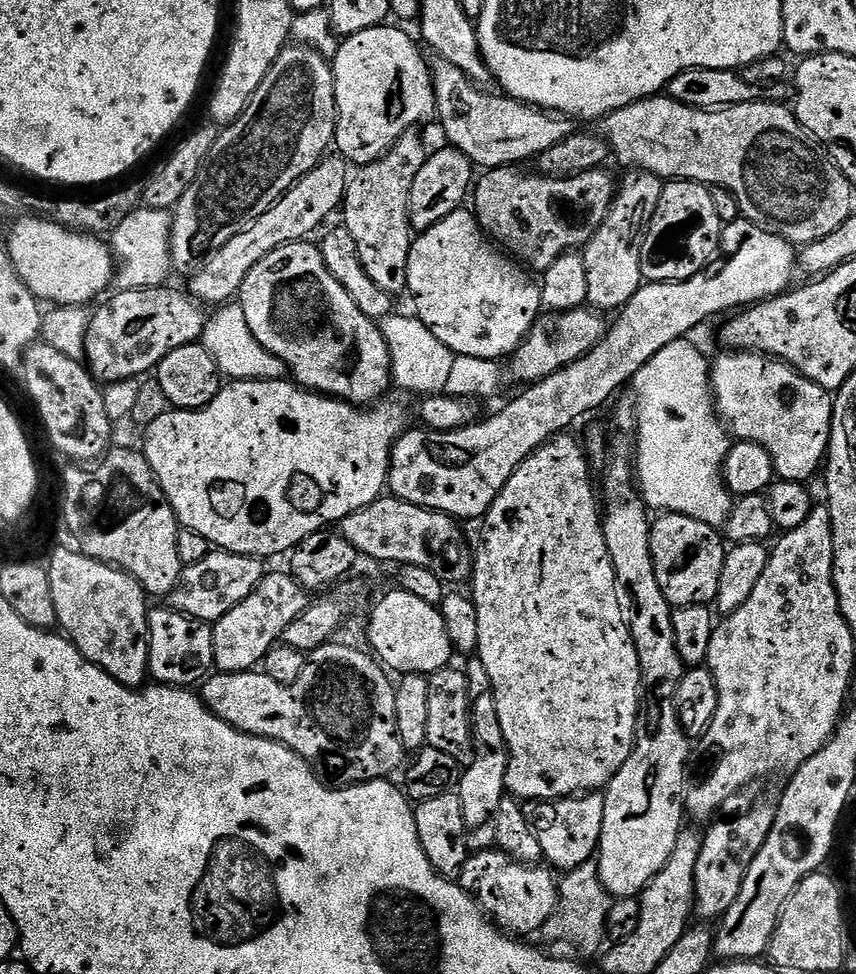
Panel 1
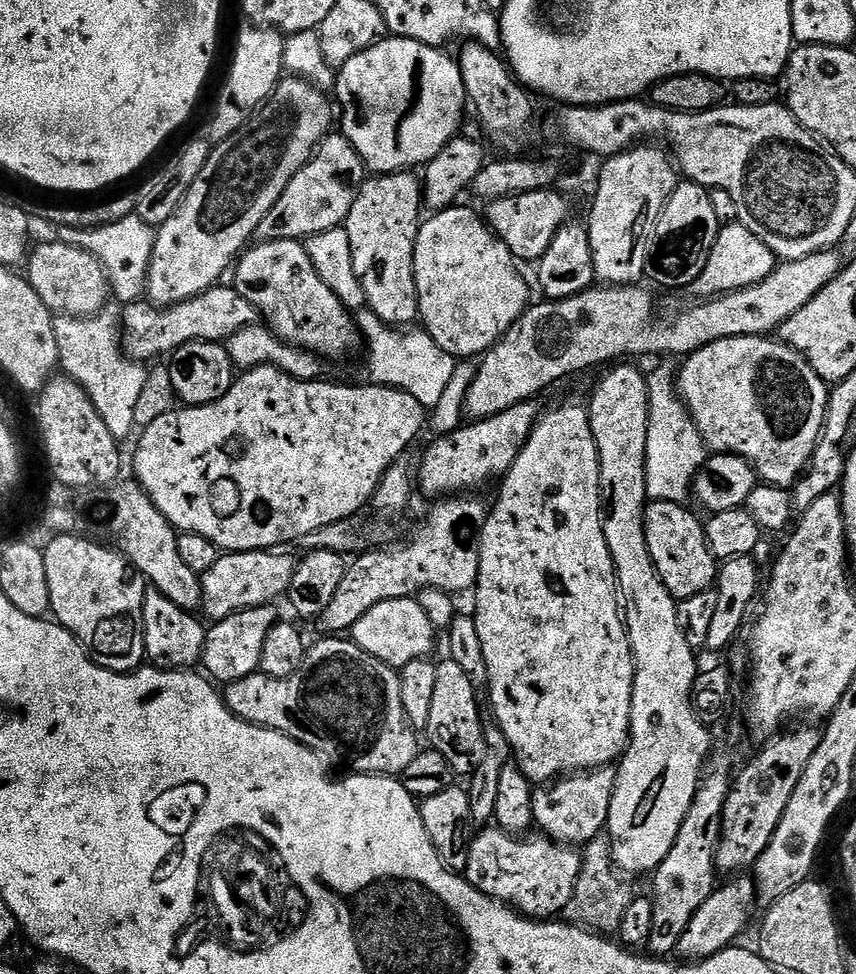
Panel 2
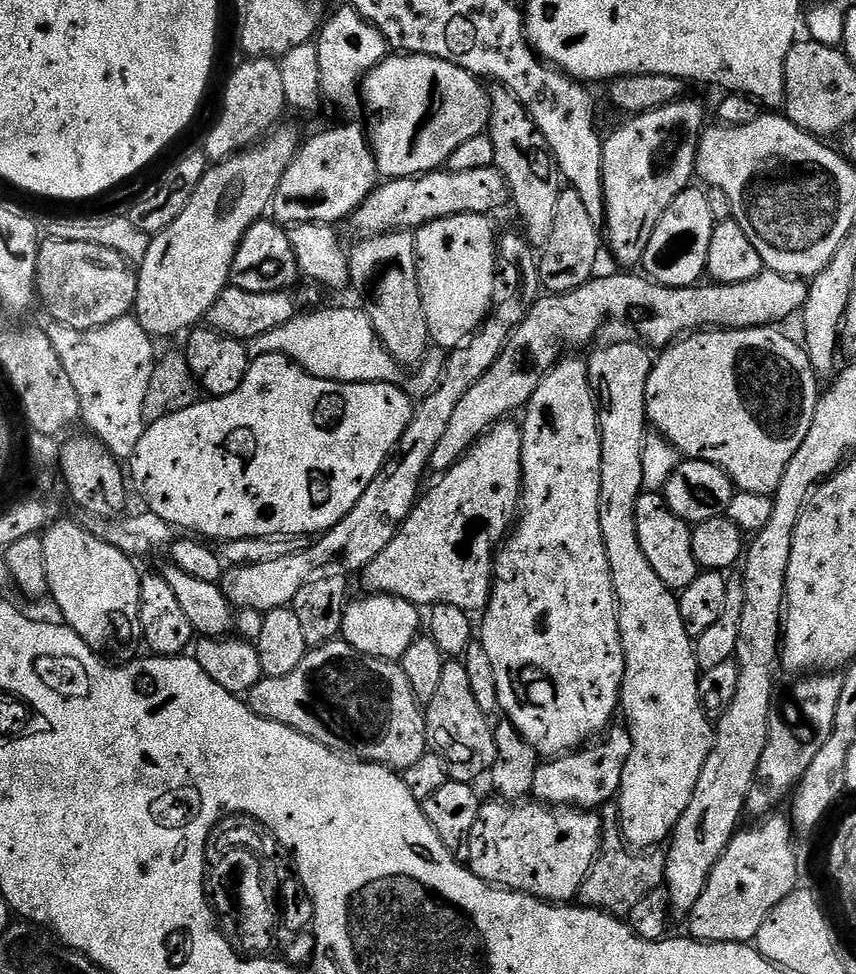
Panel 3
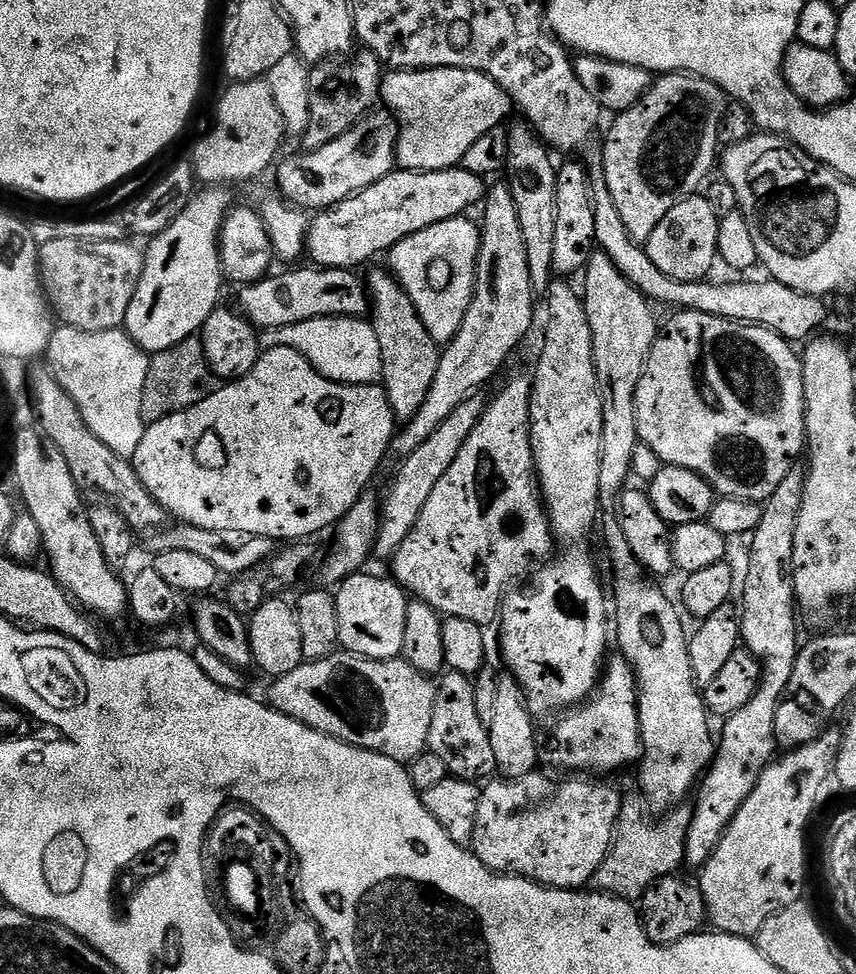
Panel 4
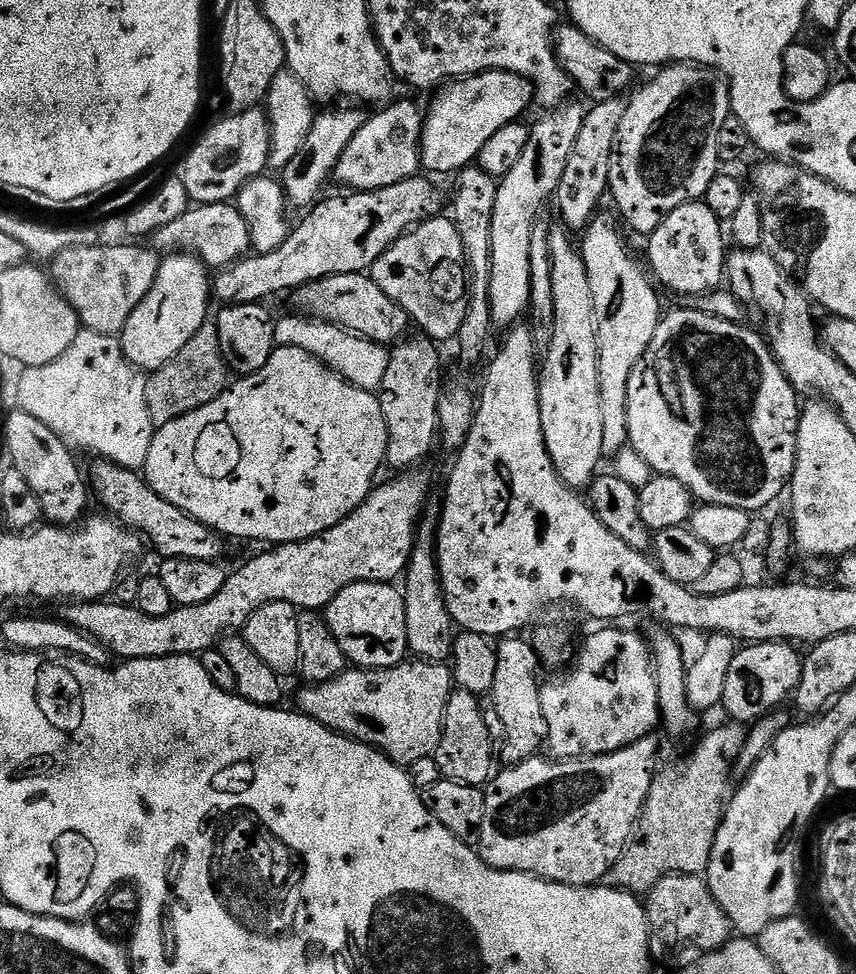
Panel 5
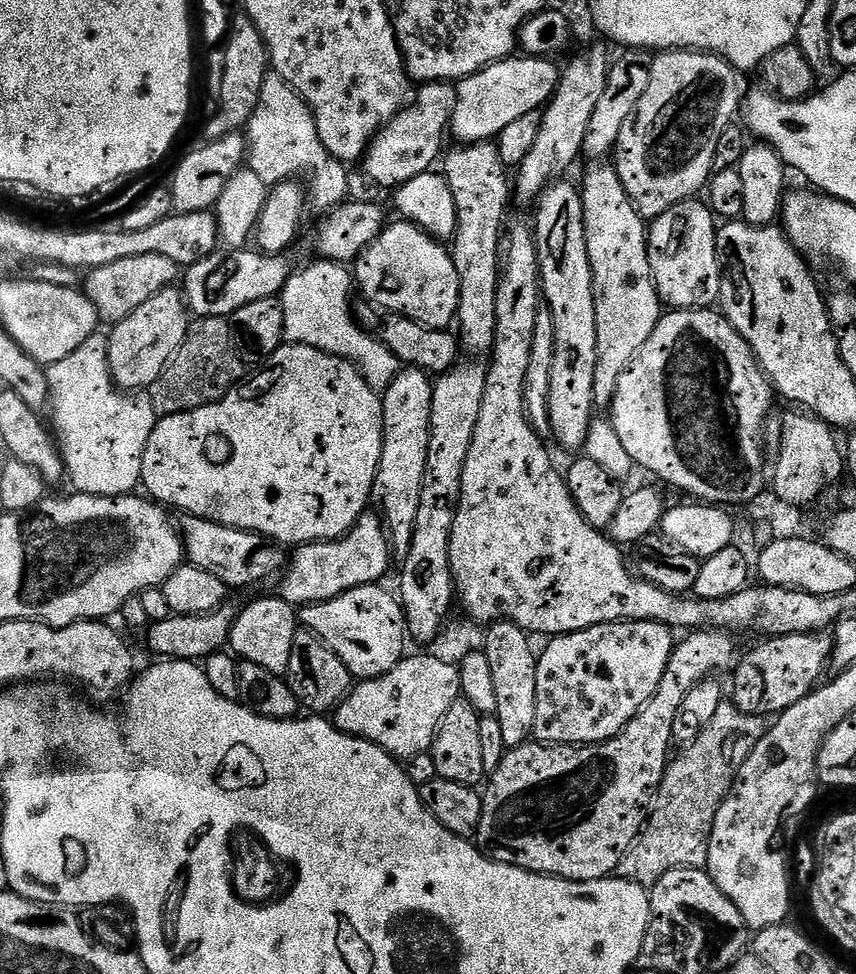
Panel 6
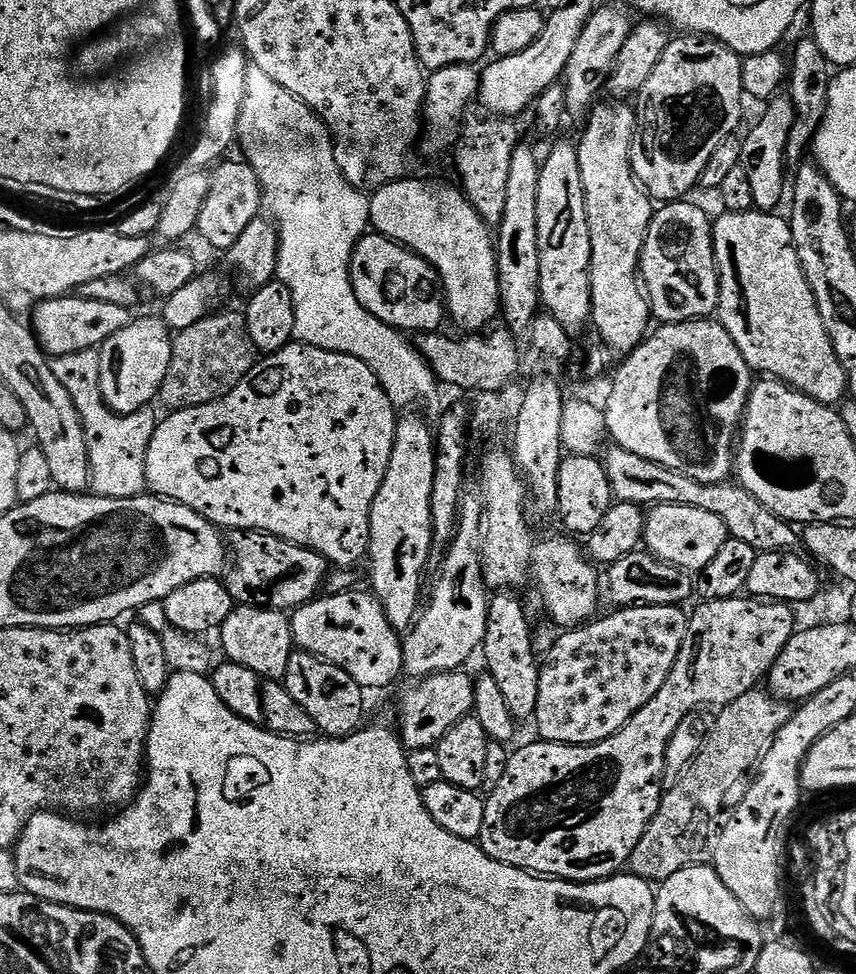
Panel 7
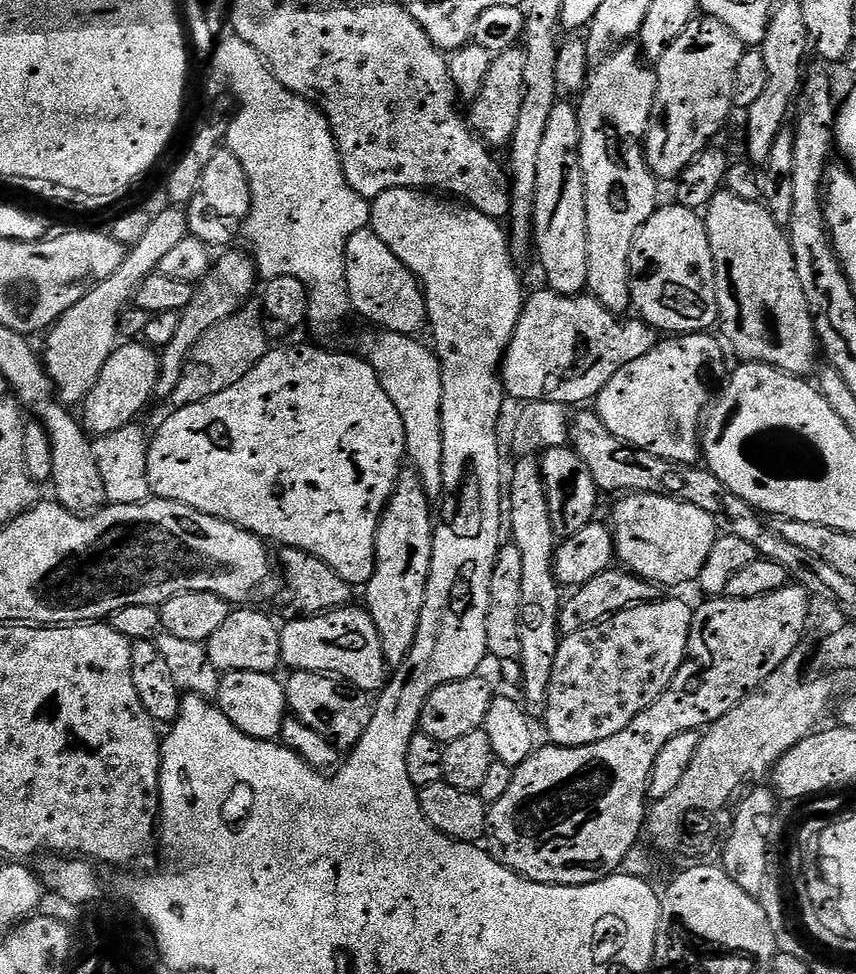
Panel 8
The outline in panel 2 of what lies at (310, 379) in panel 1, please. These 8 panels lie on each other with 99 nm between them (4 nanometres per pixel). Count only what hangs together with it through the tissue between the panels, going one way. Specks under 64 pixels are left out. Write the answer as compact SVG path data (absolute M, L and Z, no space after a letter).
M301 241L253 243L235 261L235 272L234 286L238 294L256 308L259 319L280 340L296 348L305 348L325 361L344 360L356 347L361 347L360 328L353 313L342 306L338 294L318 278L318 270L314 270L314 262L310 262L307 247Z

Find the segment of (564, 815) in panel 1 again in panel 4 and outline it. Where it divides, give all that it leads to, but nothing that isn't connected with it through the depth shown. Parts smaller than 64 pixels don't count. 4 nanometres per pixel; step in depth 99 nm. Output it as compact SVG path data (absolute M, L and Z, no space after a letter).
M616 654L607 661L600 677L600 683L592 695L583 704L561 715L556 724L556 733L552 736L552 745L547 745L542 760L546 765L553 764L561 768L564 774L604 774L616 772L627 764L635 765L643 757L643 732L640 729L640 690L637 687L636 671L623 656Z

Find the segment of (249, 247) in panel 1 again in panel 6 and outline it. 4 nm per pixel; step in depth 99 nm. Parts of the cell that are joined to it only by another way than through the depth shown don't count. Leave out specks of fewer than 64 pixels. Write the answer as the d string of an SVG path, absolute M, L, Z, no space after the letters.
M433 82L420 84L418 90L420 93L417 96L415 93L411 103L378 133L364 153L362 167L365 174L374 183L390 190L397 190L404 183L429 171L433 167L432 163L436 159L437 163L445 151L444 136L446 140L456 109L455 87L448 82Z

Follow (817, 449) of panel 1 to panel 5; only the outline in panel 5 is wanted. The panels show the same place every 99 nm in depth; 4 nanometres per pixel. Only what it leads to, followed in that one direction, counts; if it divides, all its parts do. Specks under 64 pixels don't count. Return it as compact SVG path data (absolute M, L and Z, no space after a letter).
M677 306L669 316L668 313L661 315L658 330L654 330L654 342L650 342L644 359L638 362L638 366L634 366L634 374L630 374L626 422L628 423L628 444L651 466L653 473L678 478L678 482L682 482L682 486L691 490L693 497L701 505L734 506L738 510L756 514L759 508L774 503L783 492L785 495L789 487L792 471L796 465L796 443L802 404L801 401L796 401L798 393L786 378L784 371L780 369L780 364L776 361L767 339L759 331L751 332L743 326L743 323L726 321L722 317L714 317L683 306Z

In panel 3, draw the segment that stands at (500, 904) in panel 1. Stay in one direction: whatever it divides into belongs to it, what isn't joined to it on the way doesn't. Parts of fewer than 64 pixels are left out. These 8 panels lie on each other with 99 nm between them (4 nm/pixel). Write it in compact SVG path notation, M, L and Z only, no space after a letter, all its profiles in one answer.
M484 802L480 805L474 830L470 830L470 838L466 845L468 869L487 884L494 884L497 888L506 888L513 892L524 892L535 900L549 904L575 901L579 897L580 887L583 886L584 880L596 864L596 857L600 854L601 817L592 810L560 810L555 816L551 807L539 802L495 803Z

